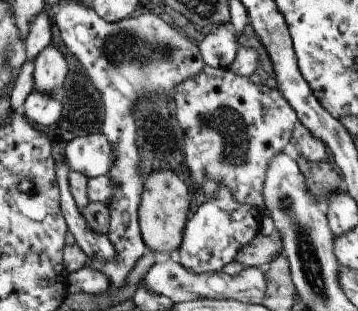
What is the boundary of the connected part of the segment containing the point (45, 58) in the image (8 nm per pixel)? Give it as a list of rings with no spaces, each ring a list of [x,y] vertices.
[[[49,44],[34,59],[34,90],[56,95],[68,74],[63,53]]]

